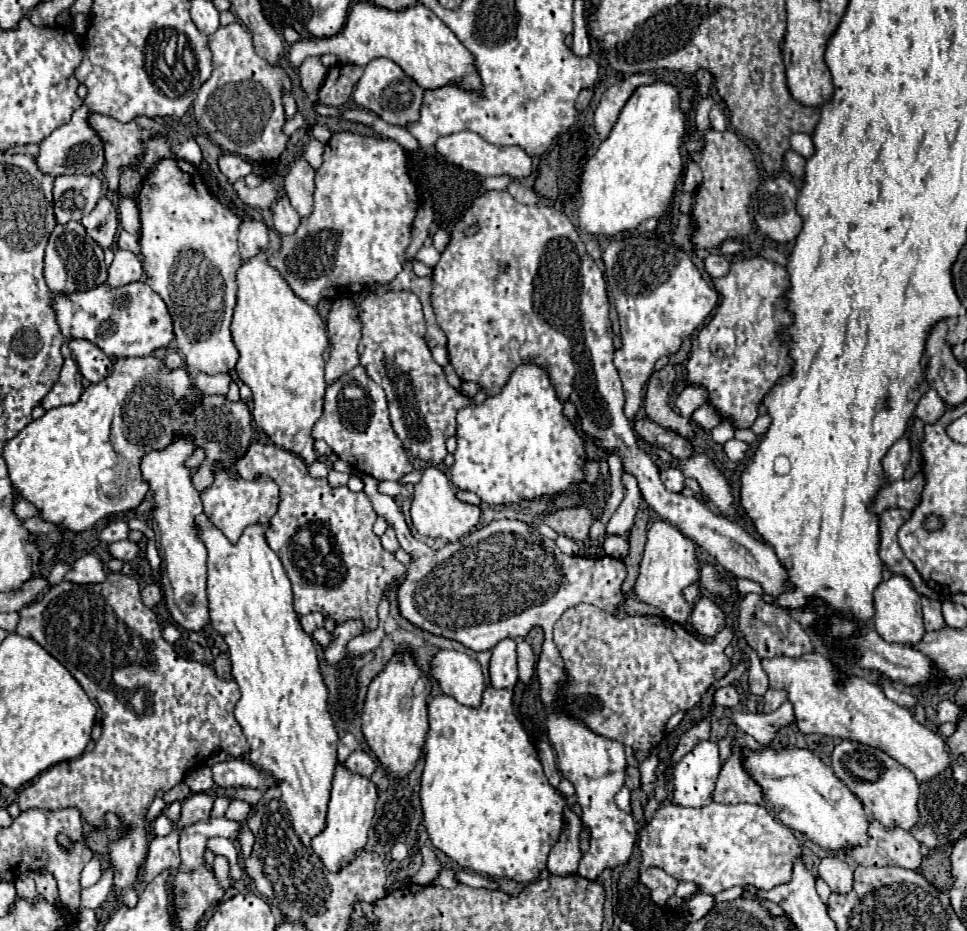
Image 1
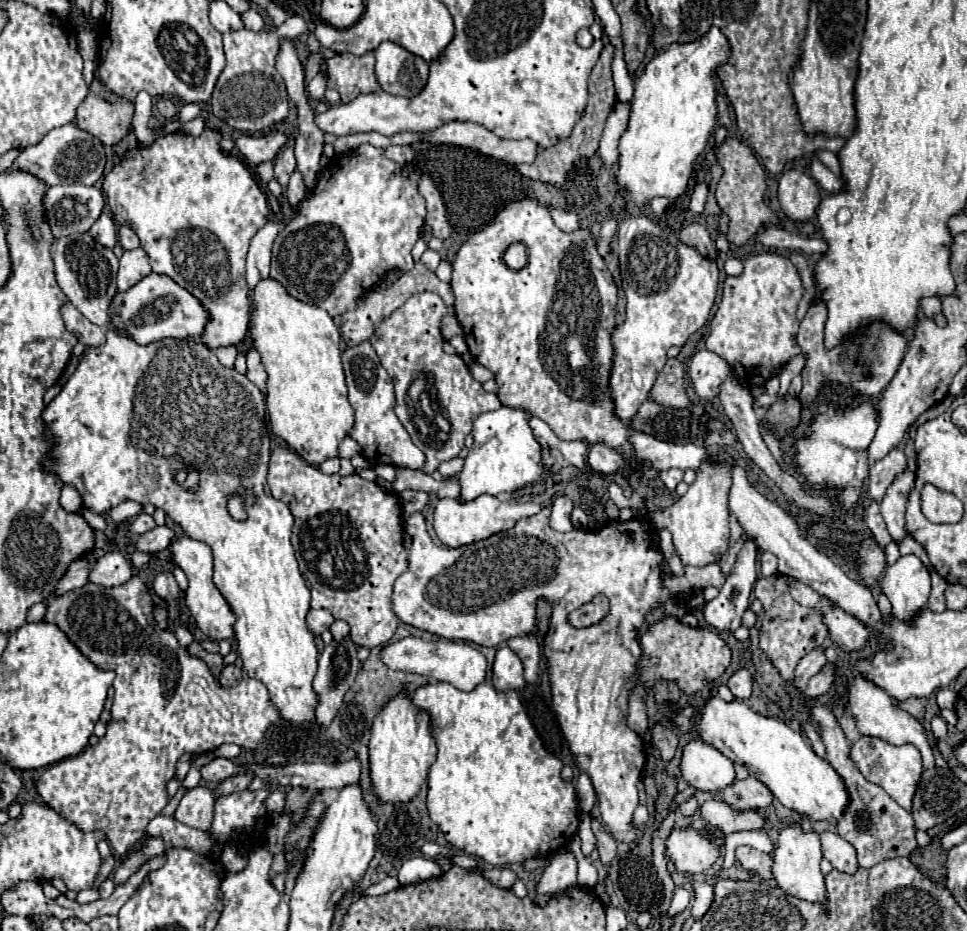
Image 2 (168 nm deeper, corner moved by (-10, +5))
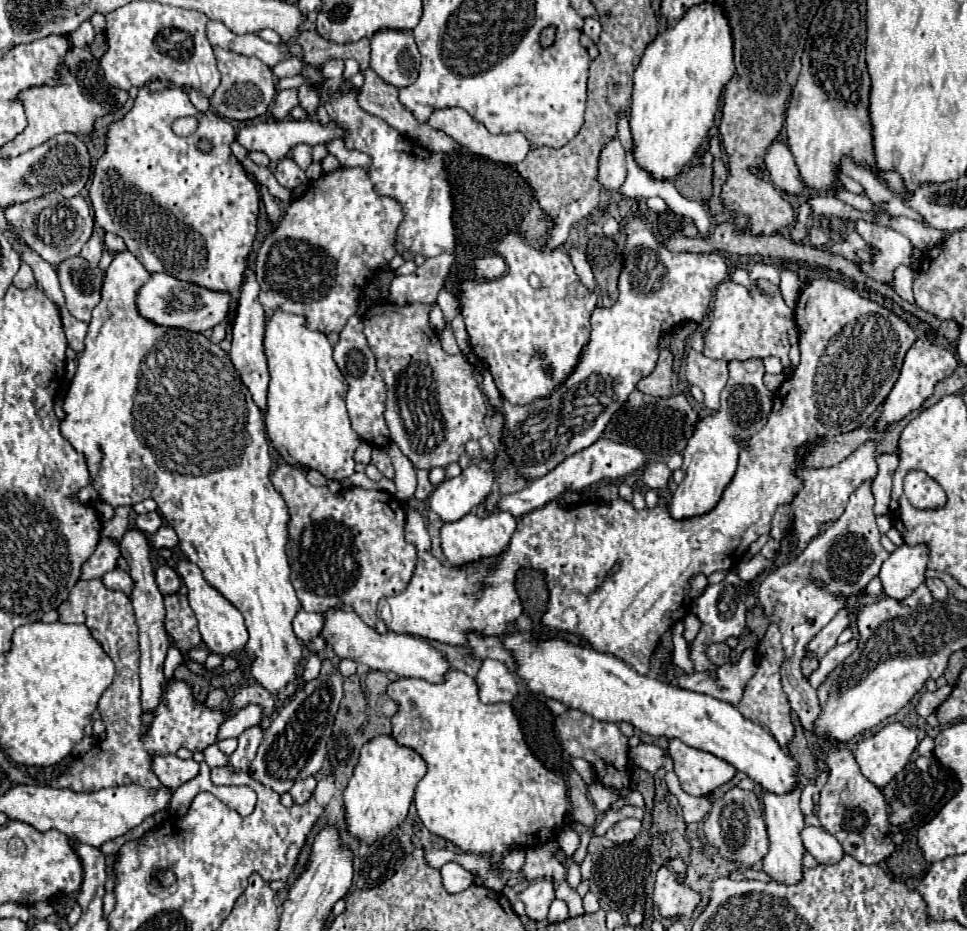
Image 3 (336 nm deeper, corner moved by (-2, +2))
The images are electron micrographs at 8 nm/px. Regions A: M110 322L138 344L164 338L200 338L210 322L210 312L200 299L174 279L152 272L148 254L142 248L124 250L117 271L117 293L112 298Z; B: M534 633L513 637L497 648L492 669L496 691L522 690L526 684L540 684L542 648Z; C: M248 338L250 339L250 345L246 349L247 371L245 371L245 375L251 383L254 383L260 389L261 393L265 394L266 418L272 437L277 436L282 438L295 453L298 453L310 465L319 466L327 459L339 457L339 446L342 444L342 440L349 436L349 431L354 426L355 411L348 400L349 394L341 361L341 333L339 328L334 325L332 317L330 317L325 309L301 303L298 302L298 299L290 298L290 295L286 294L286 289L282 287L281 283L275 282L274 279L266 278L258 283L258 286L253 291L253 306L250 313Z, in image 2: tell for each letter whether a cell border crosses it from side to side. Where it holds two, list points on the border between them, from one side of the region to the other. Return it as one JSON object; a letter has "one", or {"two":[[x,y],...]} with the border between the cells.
{"A":{"two":[[152,272],[144,276],[128,290],[117,292]]},"B":{"two":[[506,643],[521,662],[523,678],[527,682]]},"C":{"two":[[250,341],[260,356],[267,375],[265,393]]}}

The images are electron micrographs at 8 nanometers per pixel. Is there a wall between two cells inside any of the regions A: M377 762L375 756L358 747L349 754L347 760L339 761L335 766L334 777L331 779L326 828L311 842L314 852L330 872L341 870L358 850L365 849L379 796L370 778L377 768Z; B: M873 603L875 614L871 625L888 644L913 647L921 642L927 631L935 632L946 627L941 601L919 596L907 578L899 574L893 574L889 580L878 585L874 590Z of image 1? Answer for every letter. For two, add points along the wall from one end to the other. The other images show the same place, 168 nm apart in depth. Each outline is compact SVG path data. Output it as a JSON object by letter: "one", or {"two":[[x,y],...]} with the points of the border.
{"A":{"two":[[344,761],[343,763],[353,771],[369,777]]},"B":{"two":[[921,597],[922,623],[927,630]]}}

